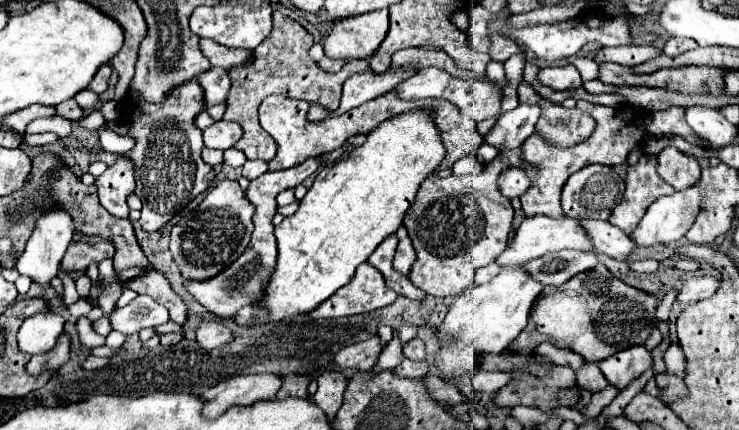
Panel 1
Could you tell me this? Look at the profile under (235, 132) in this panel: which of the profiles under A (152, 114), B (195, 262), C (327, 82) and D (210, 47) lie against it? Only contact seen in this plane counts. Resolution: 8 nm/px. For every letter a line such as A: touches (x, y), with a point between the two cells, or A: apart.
A: touches (202, 139)
B: apart
C: touches (238, 125)
D: apart

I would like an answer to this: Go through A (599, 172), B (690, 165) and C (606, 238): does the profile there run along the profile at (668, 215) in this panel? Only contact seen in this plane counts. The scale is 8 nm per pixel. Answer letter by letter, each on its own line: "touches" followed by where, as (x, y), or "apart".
A: apart
B: touches (686, 188)
C: touches (633, 240)

